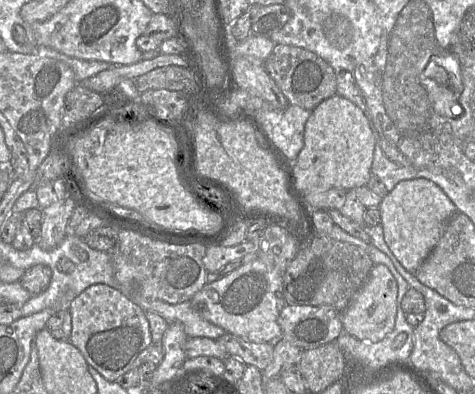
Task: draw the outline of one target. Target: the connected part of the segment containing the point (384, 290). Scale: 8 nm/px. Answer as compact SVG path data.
M374 264L364 284L341 312L343 330L359 340L382 340L395 326L397 295L397 282L391 272L383 264Z

